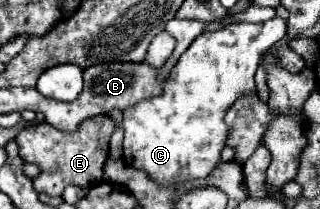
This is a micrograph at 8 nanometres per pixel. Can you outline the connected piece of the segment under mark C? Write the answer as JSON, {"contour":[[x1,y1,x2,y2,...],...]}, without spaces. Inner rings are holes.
{"contour":[[274,17,264,23,234,23,214,33,198,35,192,45,180,55,170,77,162,85,162,93,140,101,124,109,122,126,124,129,124,155,126,163,134,169,146,171,146,175,160,185,176,185,192,179,206,179,214,167,220,163,220,153,226,147,228,125,224,123,226,111,242,95,256,95,254,73,258,69,260,55,268,51,286,35,286,21]]}

